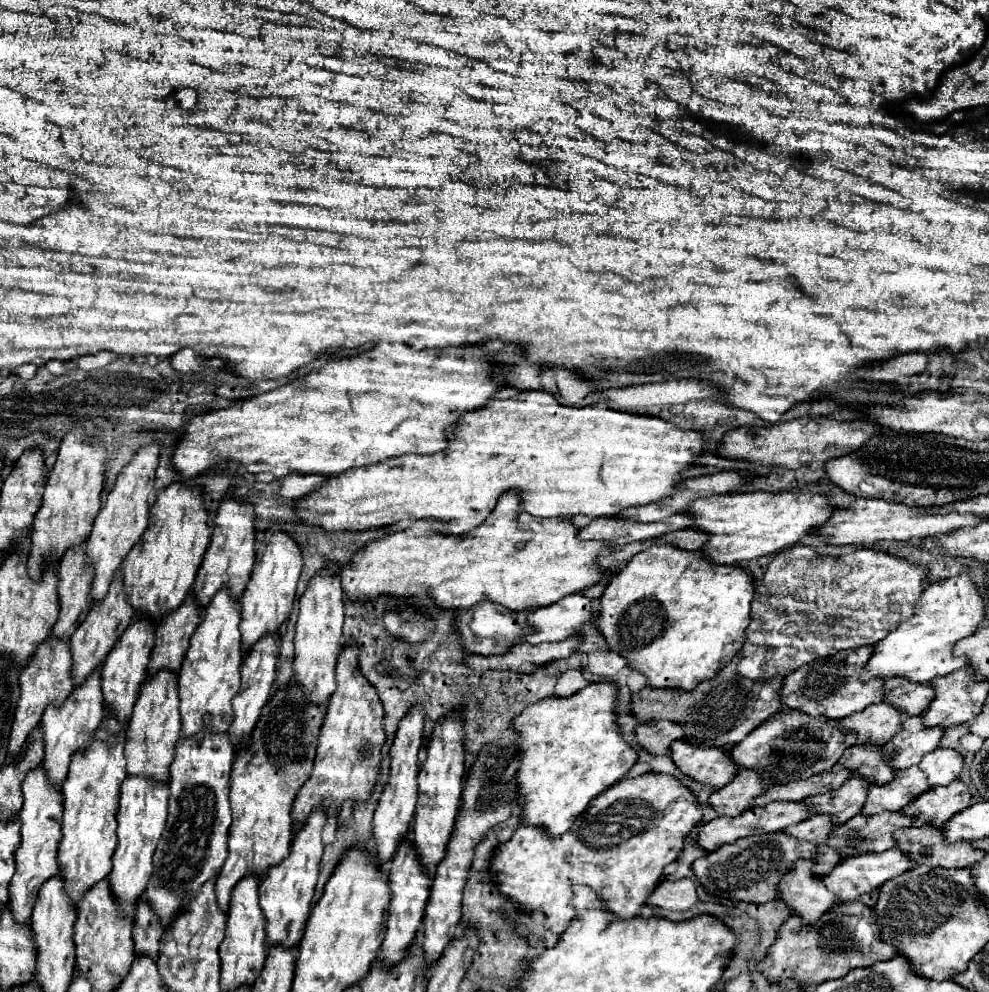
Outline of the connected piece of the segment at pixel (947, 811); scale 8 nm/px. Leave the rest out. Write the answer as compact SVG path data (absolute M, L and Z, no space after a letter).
M952 781L946 787L932 787L904 807L906 815L914 815L914 825L932 823L942 827L950 817L970 807L970 789L964 781Z

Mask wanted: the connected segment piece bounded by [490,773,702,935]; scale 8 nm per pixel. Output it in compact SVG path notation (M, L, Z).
M644 773L632 779L622 779L620 783L600 793L600 797L592 799L592 803L588 803L588 809L576 819L572 829L560 837L548 835L546 829L536 825L520 825L512 839L498 847L498 853L494 855L490 865L490 873L494 875L492 881L498 883L502 895L518 901L524 911L542 911L548 917L546 927L556 935L562 935L574 917L572 885L592 887L612 913L622 919L630 919L642 909L646 899L662 881L664 867L678 859L686 837L700 821L702 805L698 803L696 795L674 775Z

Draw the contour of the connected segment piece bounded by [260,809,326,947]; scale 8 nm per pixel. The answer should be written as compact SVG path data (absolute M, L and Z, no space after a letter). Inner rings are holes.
M314 809L306 819L306 823L296 831L294 841L290 845L290 855L282 863L270 867L260 883L260 907L266 915L268 945L282 943L286 947L292 947L300 941L304 933L304 925L310 915L310 903L314 897L314 887L318 881L318 863L322 857L320 833L324 825L326 825L326 811Z

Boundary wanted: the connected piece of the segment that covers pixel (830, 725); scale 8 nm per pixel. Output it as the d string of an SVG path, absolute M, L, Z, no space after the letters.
M782 709L756 727L740 745L730 751L736 765L744 769L760 769L772 775L774 783L788 783L808 779L820 771L830 771L842 757L844 749L856 743L856 733L840 727L832 719L810 717L796 709Z

